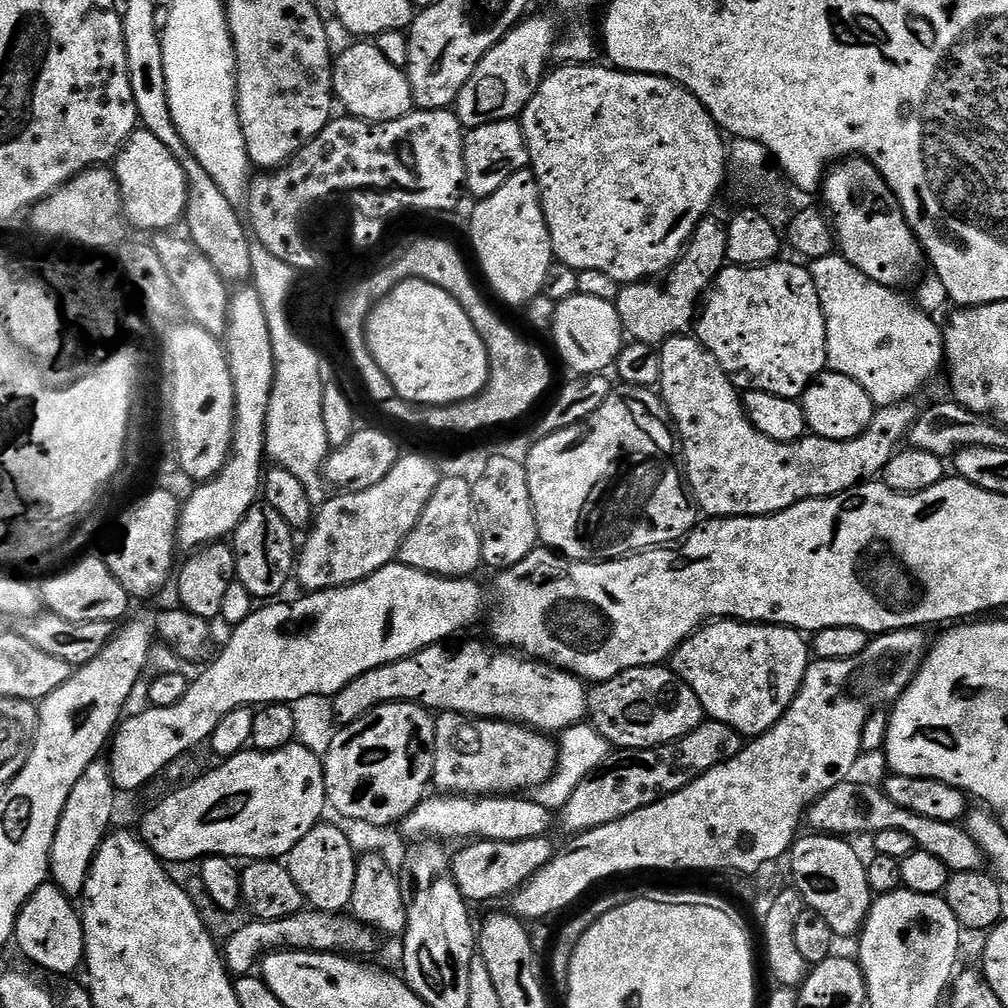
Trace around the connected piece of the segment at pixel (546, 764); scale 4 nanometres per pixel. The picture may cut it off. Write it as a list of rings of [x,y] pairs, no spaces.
[[[441,712],[435,717],[435,722],[436,753],[431,783],[440,787],[437,789],[441,793],[473,798],[524,794],[542,786],[555,774],[558,744],[551,735],[537,732],[525,724],[514,724],[511,720],[473,718],[461,712]]]

